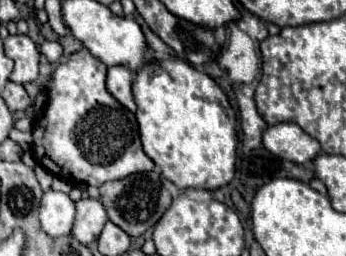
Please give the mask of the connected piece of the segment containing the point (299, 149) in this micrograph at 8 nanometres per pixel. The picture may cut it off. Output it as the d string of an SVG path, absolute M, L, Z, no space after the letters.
M282 122L266 128L264 148L268 148L274 156L292 160L296 164L312 162L322 152L318 140L308 136L298 124L290 124L290 122Z

